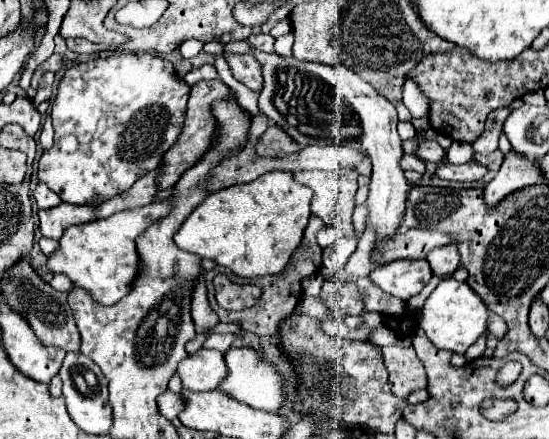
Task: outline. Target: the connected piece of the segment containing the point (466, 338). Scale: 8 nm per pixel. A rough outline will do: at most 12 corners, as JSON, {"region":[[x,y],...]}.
{"region":[[445,277],[423,305],[435,347],[463,355],[487,333],[487,303]]}

